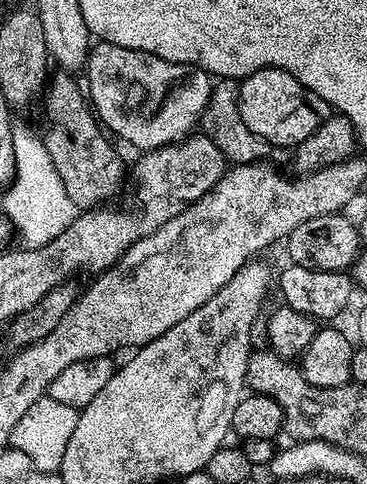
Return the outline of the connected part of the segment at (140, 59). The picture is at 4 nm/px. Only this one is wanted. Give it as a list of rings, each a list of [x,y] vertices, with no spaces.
[[[100,41],[88,55],[86,93],[103,128],[129,141],[136,151],[183,141],[197,128],[212,94],[213,78],[196,65],[170,63],[158,55]]]

